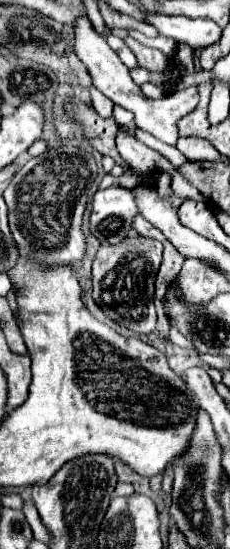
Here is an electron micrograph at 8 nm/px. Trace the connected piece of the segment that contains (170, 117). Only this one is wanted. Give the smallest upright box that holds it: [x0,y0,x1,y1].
[76,17,198,145]

